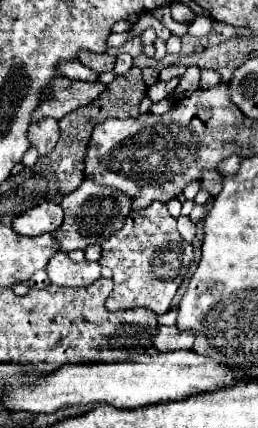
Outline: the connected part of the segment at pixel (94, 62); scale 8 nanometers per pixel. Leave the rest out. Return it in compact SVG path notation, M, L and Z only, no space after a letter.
M80 50L78 52L78 60L84 64L84 66L88 66L90 70L94 70L94 72L108 72L108 70L112 70L114 68L114 62L116 62L116 56L112 56L112 54L108 54L108 52L104 52L104 54L90 54L88 50Z

